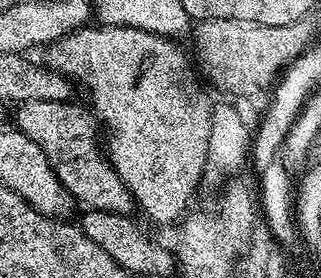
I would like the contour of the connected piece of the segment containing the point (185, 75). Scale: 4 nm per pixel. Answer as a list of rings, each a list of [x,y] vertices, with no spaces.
[[[89,24],[80,30],[75,30],[73,34],[67,34],[62,40],[53,42],[47,47],[46,65],[50,70],[57,70],[59,74],[64,74],[72,79],[73,83],[84,85],[84,90],[88,93],[91,109],[95,117],[101,123],[108,125],[108,146],[106,142],[106,153],[109,162],[118,172],[118,176],[126,184],[126,188],[132,193],[135,205],[144,209],[144,214],[149,223],[179,223],[185,217],[189,209],[188,201],[196,194],[196,185],[201,185],[204,177],[204,165],[208,159],[208,141],[210,140],[210,128],[212,127],[212,107],[213,99],[208,99],[208,94],[204,91],[205,83],[190,57],[189,51],[180,47],[179,41],[166,38],[162,34],[146,32],[142,28],[130,28],[129,26],[102,26],[99,24]]]

